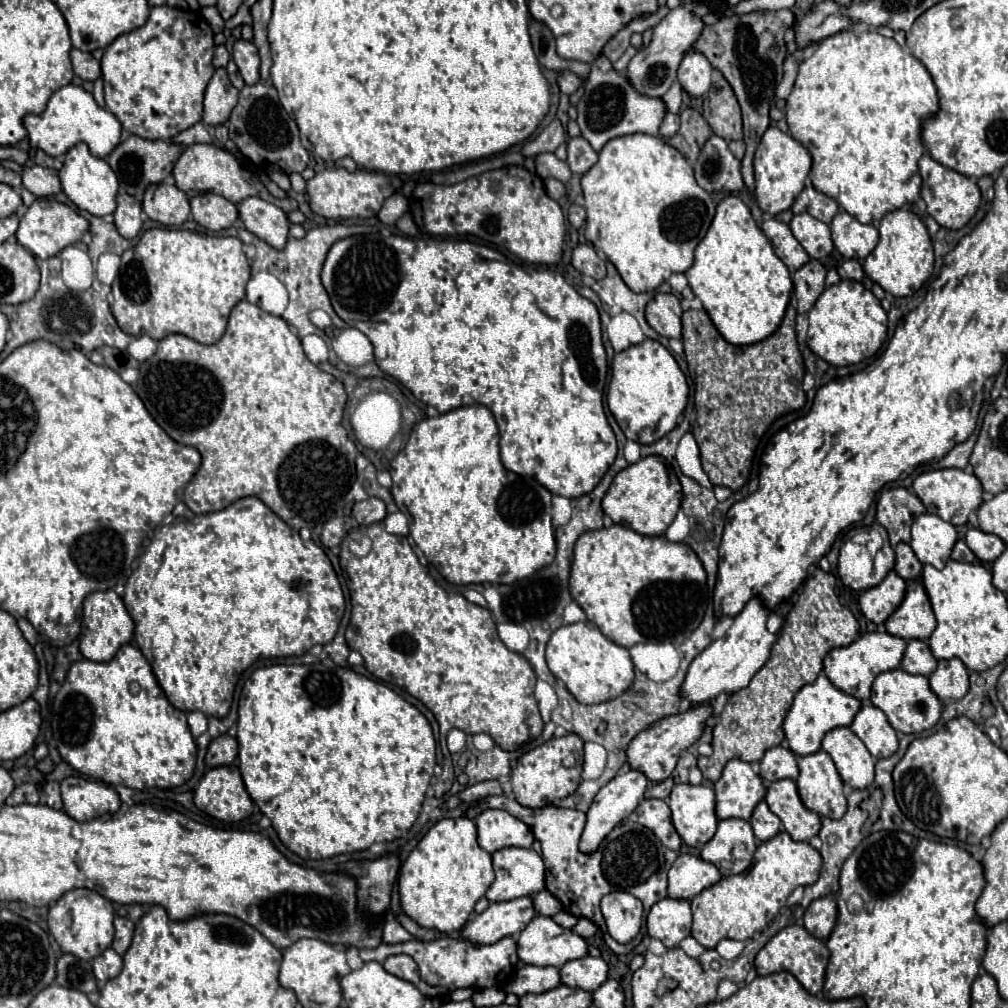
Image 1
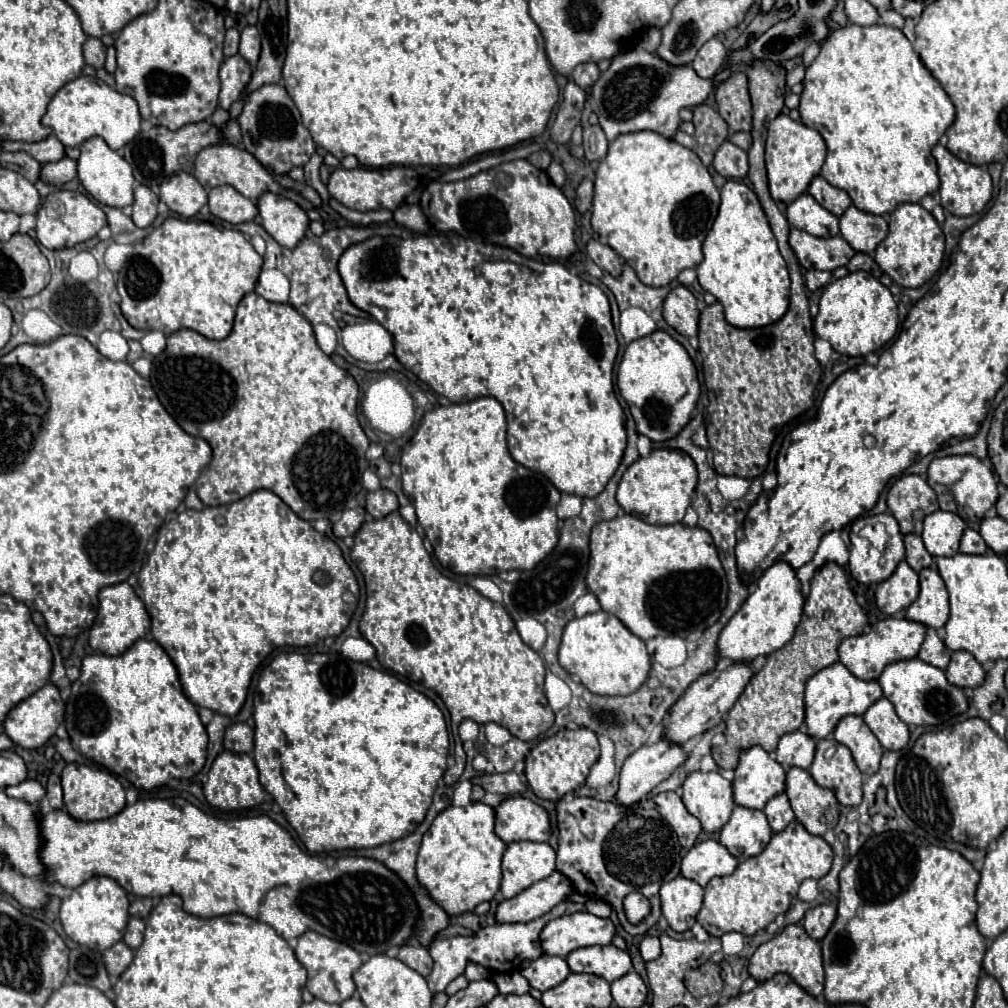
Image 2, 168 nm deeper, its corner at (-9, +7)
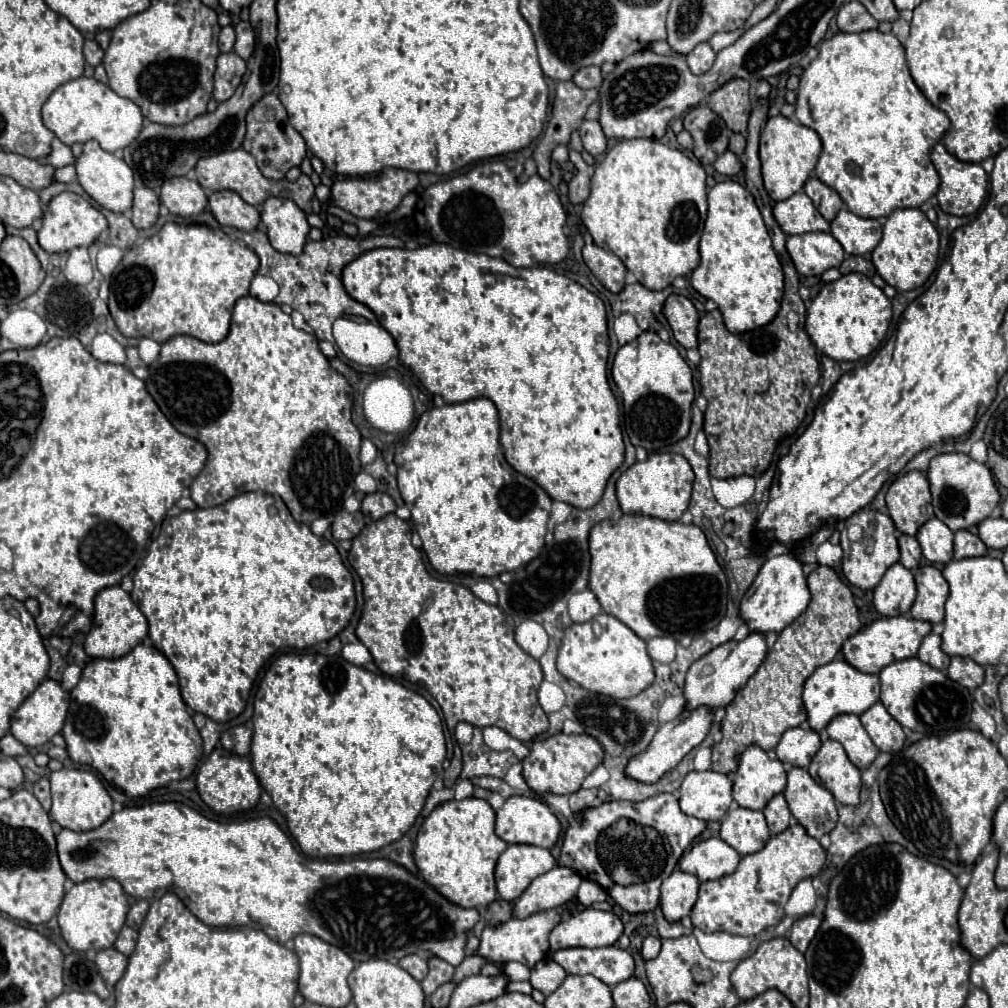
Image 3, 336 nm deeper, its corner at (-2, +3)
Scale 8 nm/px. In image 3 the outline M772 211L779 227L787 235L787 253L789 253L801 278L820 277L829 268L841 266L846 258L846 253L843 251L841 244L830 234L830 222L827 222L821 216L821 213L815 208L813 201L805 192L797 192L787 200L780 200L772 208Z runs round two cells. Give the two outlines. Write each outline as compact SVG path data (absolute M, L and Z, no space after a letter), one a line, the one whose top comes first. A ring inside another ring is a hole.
M803 191L793 194L787 200L780 200L772 211L779 227L786 235L830 232L830 222L821 216L811 198Z
M830 232L787 235L786 247L801 278L820 277L829 268L841 266L846 258L841 244Z

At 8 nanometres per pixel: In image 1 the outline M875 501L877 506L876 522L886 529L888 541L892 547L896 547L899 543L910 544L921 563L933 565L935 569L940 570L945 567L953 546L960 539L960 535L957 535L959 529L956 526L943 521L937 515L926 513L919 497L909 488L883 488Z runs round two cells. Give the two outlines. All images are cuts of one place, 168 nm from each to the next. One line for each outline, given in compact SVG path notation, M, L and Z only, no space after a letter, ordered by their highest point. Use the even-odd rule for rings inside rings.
M883 488L875 501L877 506L877 514L875 514L876 522L886 529L890 545L896 547L899 543L910 544L912 540L911 528L915 518L926 512L919 497L909 488Z
M925 512L915 518L910 547L921 563L941 570L950 558L953 546L960 539L957 531L959 529L952 523Z

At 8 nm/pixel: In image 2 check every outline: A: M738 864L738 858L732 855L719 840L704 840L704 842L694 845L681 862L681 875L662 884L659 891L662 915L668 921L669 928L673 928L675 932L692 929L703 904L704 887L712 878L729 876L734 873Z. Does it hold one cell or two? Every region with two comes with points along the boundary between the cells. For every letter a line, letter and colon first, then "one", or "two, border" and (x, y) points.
A: two, border (680, 875), (697, 881), (703, 887)

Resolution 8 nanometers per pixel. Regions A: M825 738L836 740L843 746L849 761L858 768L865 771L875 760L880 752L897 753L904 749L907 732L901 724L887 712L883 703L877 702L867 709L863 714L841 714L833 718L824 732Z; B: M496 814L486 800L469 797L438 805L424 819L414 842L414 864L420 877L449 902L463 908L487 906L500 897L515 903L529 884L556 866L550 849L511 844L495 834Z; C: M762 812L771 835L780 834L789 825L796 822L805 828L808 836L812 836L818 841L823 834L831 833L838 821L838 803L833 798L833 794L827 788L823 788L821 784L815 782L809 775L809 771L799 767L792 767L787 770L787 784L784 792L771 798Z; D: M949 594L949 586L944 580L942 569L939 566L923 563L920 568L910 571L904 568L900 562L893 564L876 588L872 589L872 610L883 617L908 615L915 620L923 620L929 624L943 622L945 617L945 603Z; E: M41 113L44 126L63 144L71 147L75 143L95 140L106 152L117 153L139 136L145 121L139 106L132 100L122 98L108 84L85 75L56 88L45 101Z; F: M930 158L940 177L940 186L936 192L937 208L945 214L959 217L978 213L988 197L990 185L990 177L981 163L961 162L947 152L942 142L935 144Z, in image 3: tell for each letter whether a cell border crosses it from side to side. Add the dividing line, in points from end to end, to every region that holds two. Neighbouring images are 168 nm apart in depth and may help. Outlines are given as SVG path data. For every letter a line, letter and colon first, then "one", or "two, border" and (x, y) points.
A: two, border (859, 716), (860, 723), (867, 735), (880, 751)
B: two, border (507, 844), (498, 856), (493, 872), (497, 895)
C: two, border (782, 792), (788, 807), (794, 821)
D: two, border (913, 572), (916, 593), (908, 609), (908, 614)
E: one
F: one

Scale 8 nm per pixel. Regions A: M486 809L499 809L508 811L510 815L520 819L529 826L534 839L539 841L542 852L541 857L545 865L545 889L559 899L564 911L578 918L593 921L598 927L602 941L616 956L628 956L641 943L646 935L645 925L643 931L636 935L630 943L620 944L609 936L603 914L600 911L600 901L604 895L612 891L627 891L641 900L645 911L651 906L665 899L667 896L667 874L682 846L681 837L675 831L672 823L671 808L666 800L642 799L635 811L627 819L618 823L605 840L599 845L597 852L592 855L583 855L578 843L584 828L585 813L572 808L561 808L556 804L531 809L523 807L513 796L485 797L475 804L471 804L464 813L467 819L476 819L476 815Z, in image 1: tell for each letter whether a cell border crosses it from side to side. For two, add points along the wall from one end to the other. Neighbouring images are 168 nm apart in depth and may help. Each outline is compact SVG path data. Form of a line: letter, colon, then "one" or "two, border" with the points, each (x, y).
A: one

